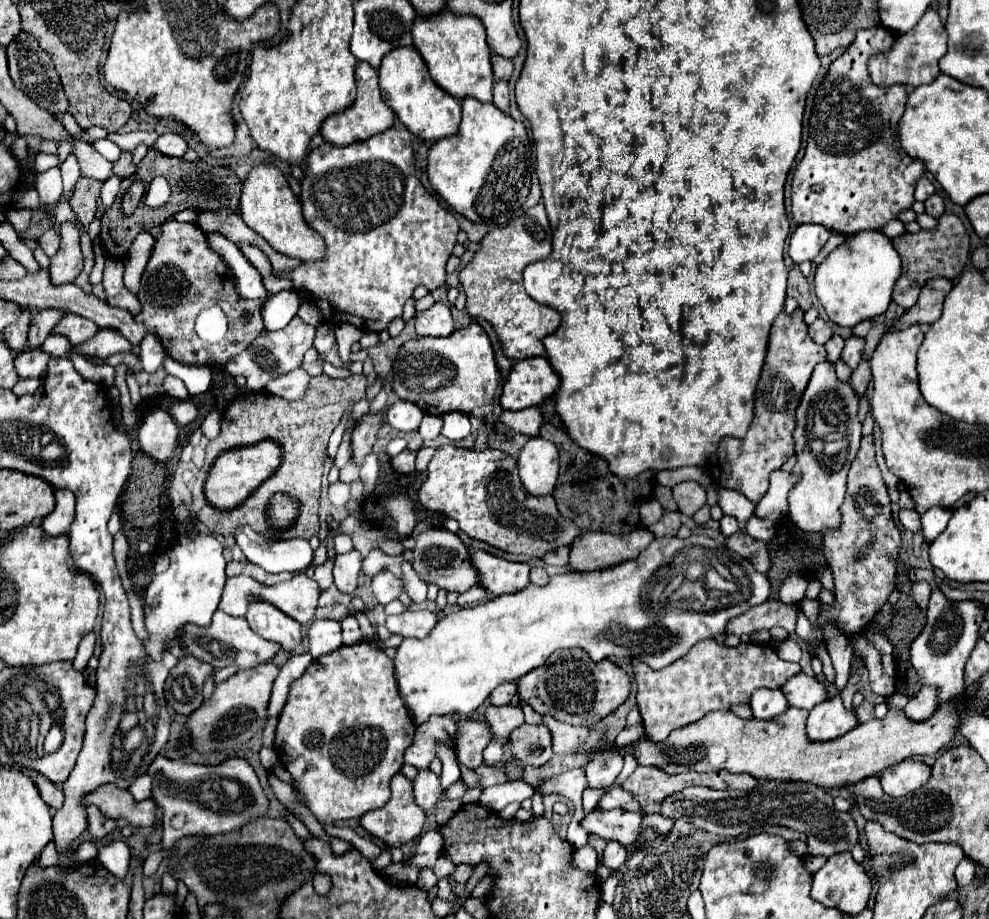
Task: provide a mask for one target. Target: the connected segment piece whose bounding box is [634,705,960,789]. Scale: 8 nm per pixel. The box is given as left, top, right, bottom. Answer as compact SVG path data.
M952 705L940 707L930 719L926 721L910 721L902 709L888 709L884 719L872 719L864 725L854 727L846 735L842 735L836 741L828 743L812 743L806 737L806 711L790 707L786 713L768 719L768 721L758 721L758 719L738 719L732 711L712 711L704 715L700 721L686 725L682 729L676 729L670 733L668 741L662 743L652 743L648 739L636 741L636 757L640 765L648 767L658 767L666 773L686 773L686 771L720 771L726 769L730 773L748 773L756 779L780 779L780 781L804 781L812 783L824 789L840 789L852 783L862 781L864 777L872 777L880 771L884 771L890 765L900 763L906 757L912 755L934 755L938 749L948 745L952 741L952 735L956 733L960 723L958 711Z

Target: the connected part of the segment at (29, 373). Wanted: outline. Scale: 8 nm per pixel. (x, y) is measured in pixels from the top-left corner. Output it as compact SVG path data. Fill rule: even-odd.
M24 349L20 355L16 355L16 371L22 379L42 379L46 373L46 365L50 361L50 355L40 349Z

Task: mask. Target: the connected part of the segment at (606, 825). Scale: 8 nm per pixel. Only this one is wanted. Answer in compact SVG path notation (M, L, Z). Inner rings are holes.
M592 809L584 819L582 827L606 841L620 841L622 845L632 845L636 841L636 835L640 833L642 815L628 813L624 809Z

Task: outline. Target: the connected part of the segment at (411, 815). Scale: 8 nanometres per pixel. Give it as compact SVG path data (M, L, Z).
M396 773L396 775L392 777L390 789L392 789L390 801L388 801L384 807L380 807L380 809L372 809L372 811L368 811L366 815L362 815L360 821L362 821L362 827L364 827L370 835L382 839L388 847L402 847L406 841L410 841L410 839L414 839L414 837L418 837L418 835L422 833L426 815L424 815L424 811L416 805L414 797L412 797L412 779L408 779L408 777L402 775L402 773Z

